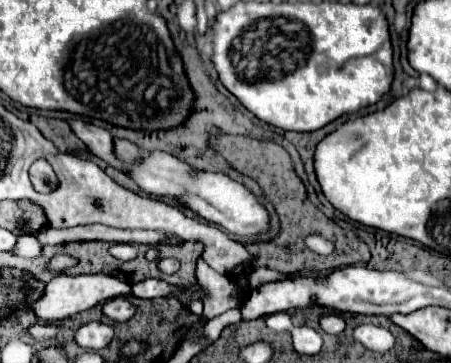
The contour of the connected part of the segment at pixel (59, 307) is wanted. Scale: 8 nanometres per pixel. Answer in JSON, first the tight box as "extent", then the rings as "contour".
{"extent":[33,274,131,324],"contour":[[[57,274],[49,284],[47,290],[43,294],[43,298],[39,298],[33,304],[33,312],[39,316],[41,322],[51,324],[57,320],[63,320],[67,316],[74,316],[93,308],[95,304],[99,304],[101,300],[109,300],[109,298],[117,298],[117,296],[127,296],[131,292],[131,286],[111,274],[77,274],[77,276],[69,276],[69,274]]]}

